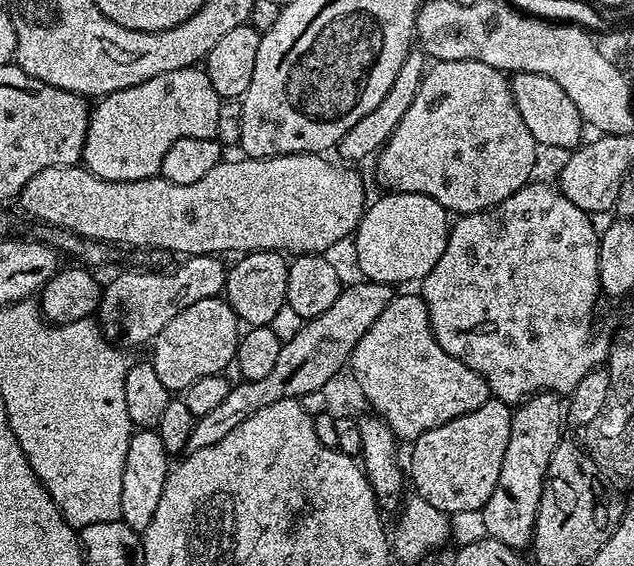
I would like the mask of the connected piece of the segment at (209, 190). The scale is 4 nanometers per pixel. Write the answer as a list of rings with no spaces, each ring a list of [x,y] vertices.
[[[290,153],[289,155],[281,155],[280,157],[247,157],[243,161],[230,161],[224,159],[219,162],[219,166],[213,171],[206,173],[201,179],[197,179],[197,183],[192,185],[174,185],[165,180],[164,177],[158,175],[139,175],[136,176],[136,185],[132,183],[113,183],[109,179],[101,179],[97,175],[90,173],[85,167],[60,167],[58,169],[46,169],[41,171],[38,177],[29,179],[29,183],[25,183],[22,193],[19,194],[18,204],[23,204],[23,209],[31,217],[36,217],[36,222],[44,225],[56,225],[62,229],[67,229],[71,233],[77,233],[81,237],[86,237],[89,241],[106,241],[108,243],[116,243],[123,245],[128,241],[131,245],[143,249],[148,245],[151,251],[168,251],[167,249],[184,249],[187,257],[202,257],[208,251],[223,251],[219,249],[239,249],[238,251],[254,251],[256,249],[273,249],[282,251],[284,254],[290,253],[292,249],[295,251],[314,251],[320,255],[326,254],[329,247],[333,247],[333,243],[342,237],[349,237],[354,234],[359,225],[359,221],[363,217],[365,206],[368,204],[369,197],[363,190],[363,177],[358,173],[358,168],[352,167],[350,164],[340,164],[338,160],[330,161],[330,156],[322,153]]]

